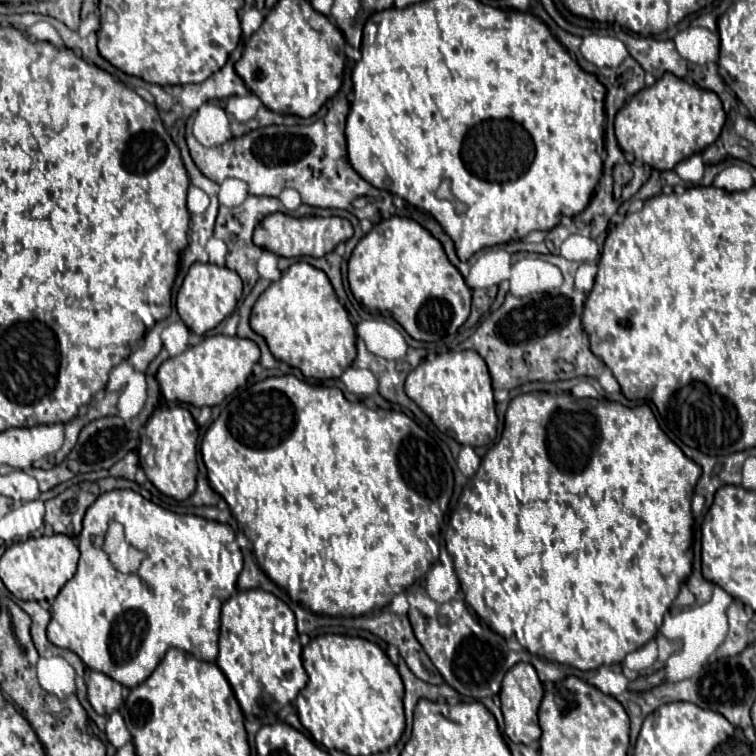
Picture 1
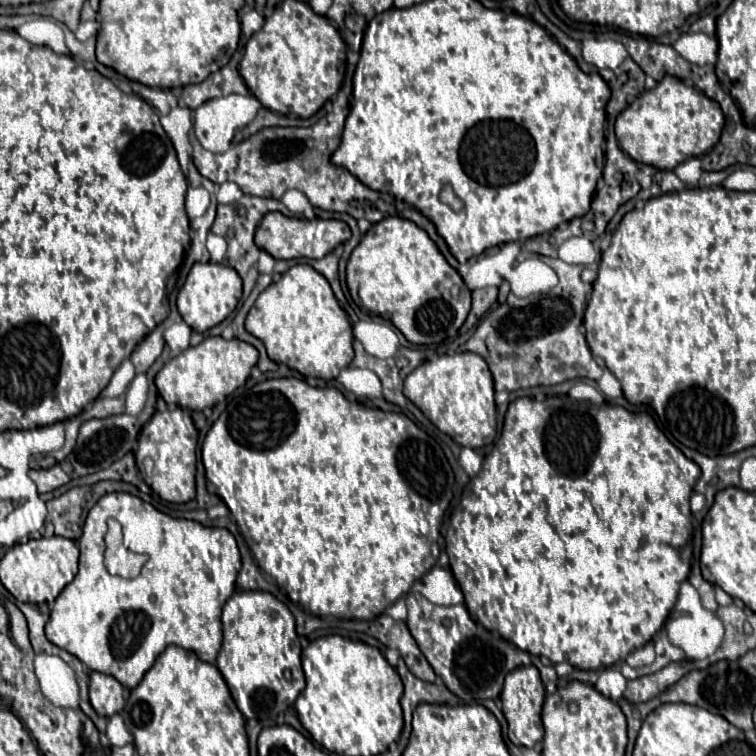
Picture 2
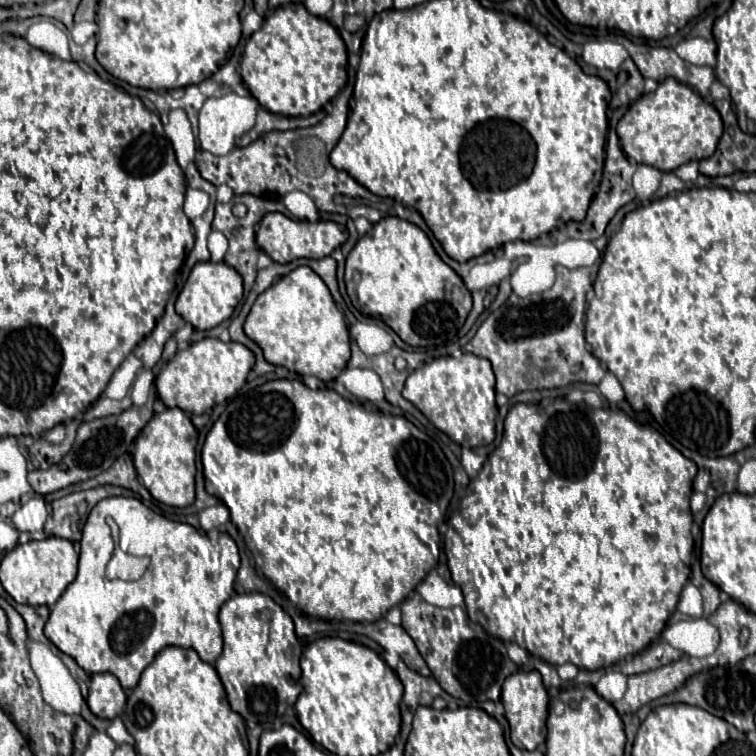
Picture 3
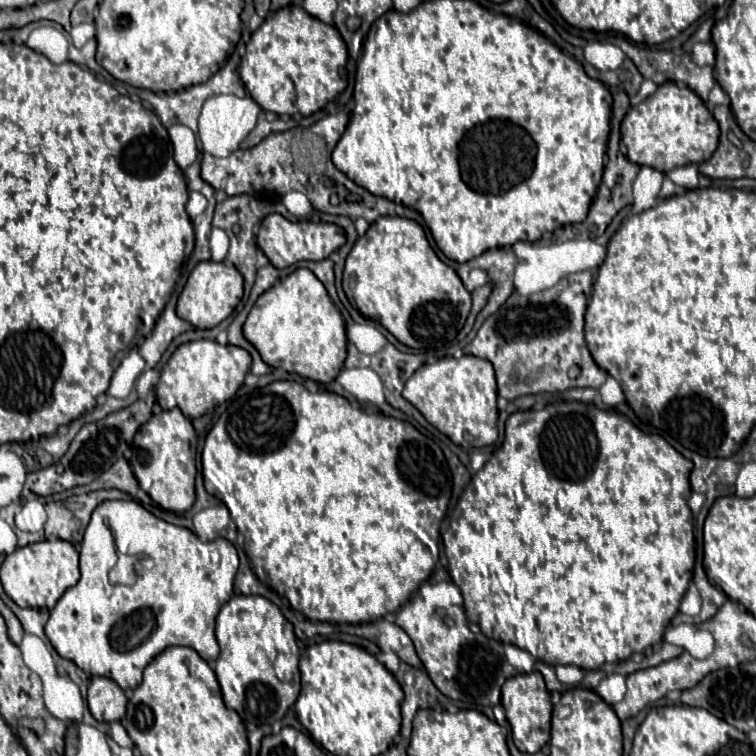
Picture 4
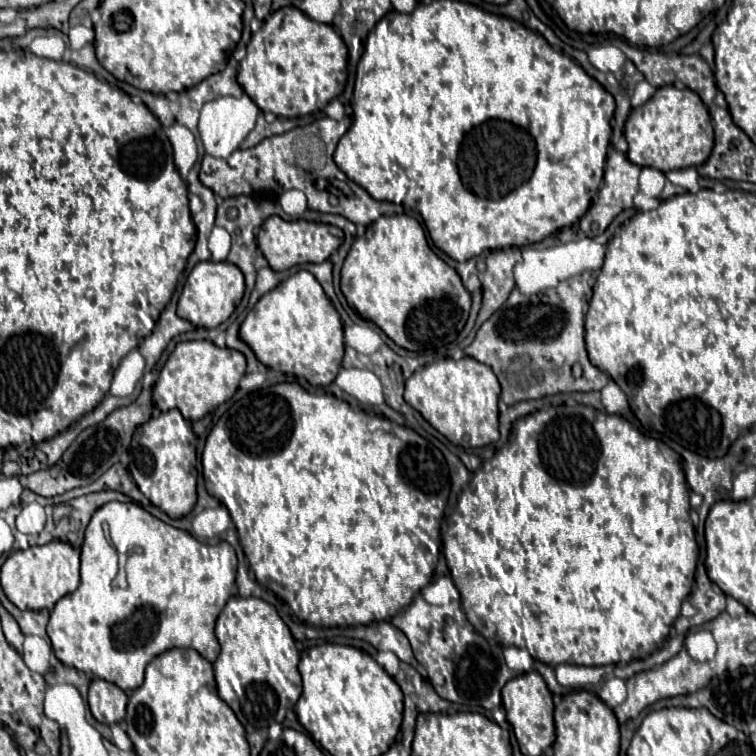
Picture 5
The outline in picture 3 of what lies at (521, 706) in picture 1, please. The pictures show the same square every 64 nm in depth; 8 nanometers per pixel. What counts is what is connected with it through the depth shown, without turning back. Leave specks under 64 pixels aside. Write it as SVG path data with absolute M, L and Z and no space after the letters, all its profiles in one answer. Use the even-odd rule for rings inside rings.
M518 670L502 686L502 704L504 716L510 724L510 740L518 748L534 750L546 740L546 716L548 716L548 692L542 684L538 670Z

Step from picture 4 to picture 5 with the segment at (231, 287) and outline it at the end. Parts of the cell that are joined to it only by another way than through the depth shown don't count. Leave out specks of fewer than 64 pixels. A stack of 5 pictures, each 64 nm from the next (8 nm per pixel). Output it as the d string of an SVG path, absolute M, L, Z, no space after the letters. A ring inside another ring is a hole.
M200 262L190 272L178 300L178 316L200 328L216 328L230 318L244 296L244 276L238 266L230 262Z

